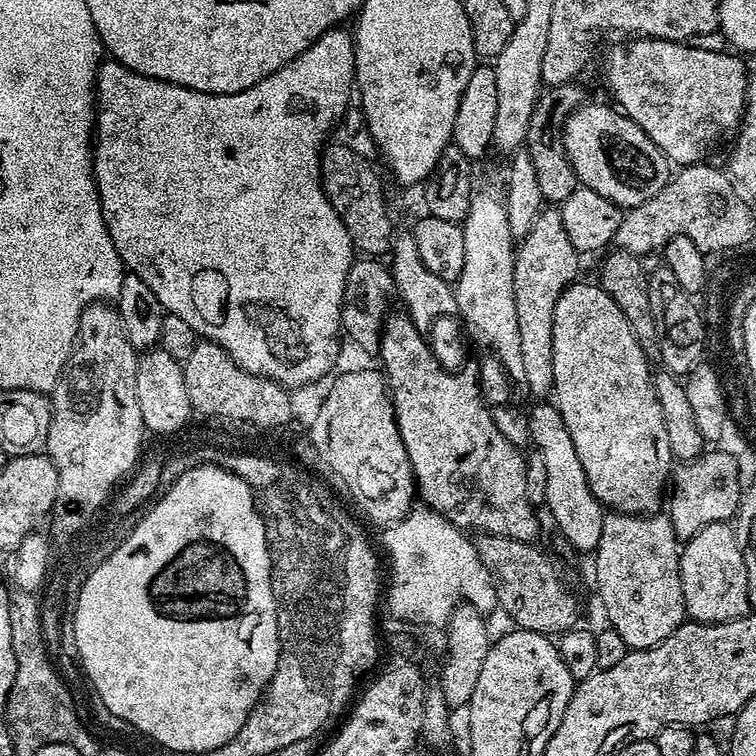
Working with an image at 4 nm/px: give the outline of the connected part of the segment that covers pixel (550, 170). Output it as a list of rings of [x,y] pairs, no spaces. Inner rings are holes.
[[[569,82],[557,84],[541,91],[540,99],[534,106],[534,114],[530,114],[526,150],[532,156],[534,174],[538,176],[538,190],[542,190],[542,198],[552,206],[558,206],[566,198],[570,198],[570,194],[578,186],[574,170],[570,166],[568,156],[564,153],[564,141],[560,137],[569,112],[579,108],[582,103],[578,85],[579,83]]]

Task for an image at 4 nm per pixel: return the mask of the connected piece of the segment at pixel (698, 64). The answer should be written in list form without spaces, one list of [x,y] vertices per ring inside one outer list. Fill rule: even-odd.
[[[636,38],[633,41],[633,44],[614,45],[604,60],[604,80],[617,100],[615,103],[619,111],[629,116],[673,165],[701,163],[707,157],[704,155],[723,136],[731,137],[739,129],[748,97],[749,69],[744,68],[740,61],[743,59],[731,51],[715,52],[712,48],[695,48],[695,43],[679,40]]]

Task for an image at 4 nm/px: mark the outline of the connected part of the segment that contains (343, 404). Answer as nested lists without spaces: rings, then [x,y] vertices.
[[[356,368],[353,372],[344,372],[331,381],[331,395],[328,397],[327,407],[324,407],[319,420],[310,420],[310,430],[313,434],[310,444],[317,450],[319,463],[336,469],[353,493],[356,493],[356,500],[359,500],[376,520],[387,526],[395,524],[412,511],[412,496],[414,500],[417,495],[416,479],[412,476],[406,446],[398,434],[396,411],[392,409],[392,398],[388,395],[385,377],[373,368]]]

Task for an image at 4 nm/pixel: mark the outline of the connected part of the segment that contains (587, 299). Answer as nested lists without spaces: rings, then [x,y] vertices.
[[[580,283],[569,284],[558,298],[558,306],[554,306],[552,392],[555,406],[562,414],[562,422],[566,422],[566,430],[570,430],[570,438],[574,438],[574,450],[578,450],[582,470],[586,470],[586,482],[590,482],[590,490],[605,509],[633,514],[659,513],[674,457],[666,435],[666,422],[662,422],[662,406],[658,406],[652,385],[654,372],[648,369],[650,358],[642,346],[638,346],[638,338],[634,338],[634,330],[630,330],[630,322],[626,322],[614,298],[603,292],[599,283]]]

